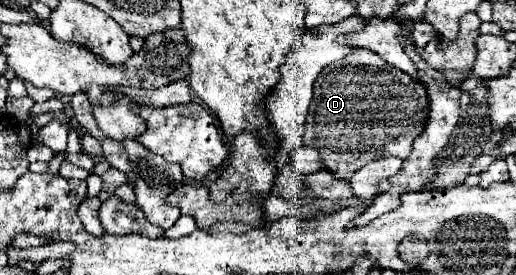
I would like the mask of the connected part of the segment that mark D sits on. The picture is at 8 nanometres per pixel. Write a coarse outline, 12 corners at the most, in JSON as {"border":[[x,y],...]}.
{"border":[[369,50],[327,66],[303,146],[351,180],[405,160],[425,86]]}

